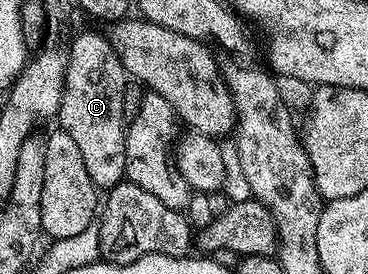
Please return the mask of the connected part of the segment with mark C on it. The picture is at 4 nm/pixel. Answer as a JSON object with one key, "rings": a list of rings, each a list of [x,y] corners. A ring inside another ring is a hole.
{"rings":[[[85,31],[73,39],[73,44],[67,47],[69,64],[65,66],[65,88],[61,104],[55,116],[60,130],[75,141],[83,161],[87,164],[87,173],[91,181],[99,189],[108,189],[125,179],[125,133],[127,130],[127,116],[123,109],[123,89],[127,76],[119,57],[108,38],[97,31]]]}

